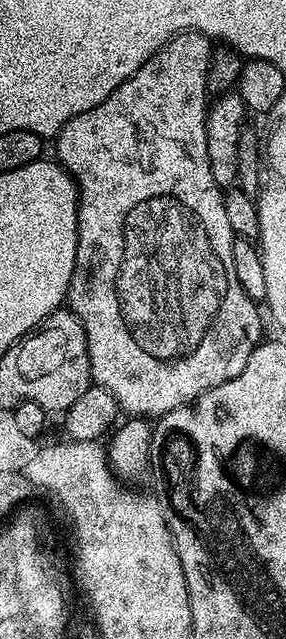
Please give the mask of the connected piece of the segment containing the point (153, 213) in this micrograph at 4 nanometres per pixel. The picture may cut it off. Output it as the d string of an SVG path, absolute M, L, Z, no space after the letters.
M200 32L178 33L173 40L162 45L129 80L122 82L122 86L118 86L118 90L114 90L114 94L110 94L110 98L106 98L106 102L94 106L94 110L86 110L82 114L70 118L70 122L66 122L62 126L62 130L57 132L54 137L54 143L56 143L56 153L54 153L55 159L72 175L72 179L76 181L76 190L80 193L80 201L78 202L78 254L74 262L74 274L72 275L72 281L68 287L68 299L66 304L70 311L82 322L82 326L84 327L86 342L88 343L88 353L90 354L92 384L97 388L110 390L110 394L114 394L114 398L116 399L117 409L119 409L121 413L128 412L124 414L132 418L162 417L170 410L174 410L183 404L190 404L192 401L197 400L202 393L210 391L211 388L218 386L222 382L226 382L230 375L228 363L232 360L232 351L239 346L240 339L244 336L244 331L246 331L251 324L256 324L260 320L260 312L256 309L255 302L244 293L244 284L240 281L239 274L236 273L236 256L232 253L234 237L230 230L230 221L226 219L226 206L224 205L222 189L214 182L214 174L210 174L210 158L206 154L206 118L208 117L208 106L210 103L208 71L210 70L210 62L212 61L213 47L213 41L209 39L209 37L203 36Z

